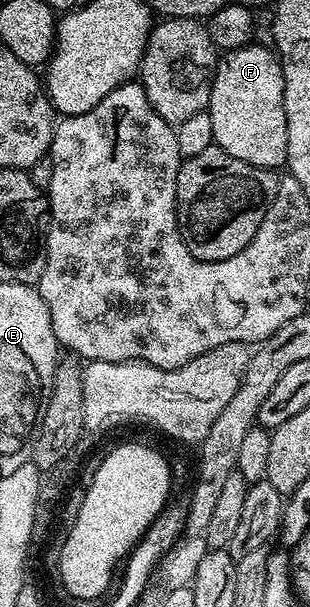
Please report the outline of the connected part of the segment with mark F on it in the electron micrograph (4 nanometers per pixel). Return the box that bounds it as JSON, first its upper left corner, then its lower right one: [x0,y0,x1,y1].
[208,44,288,168]

